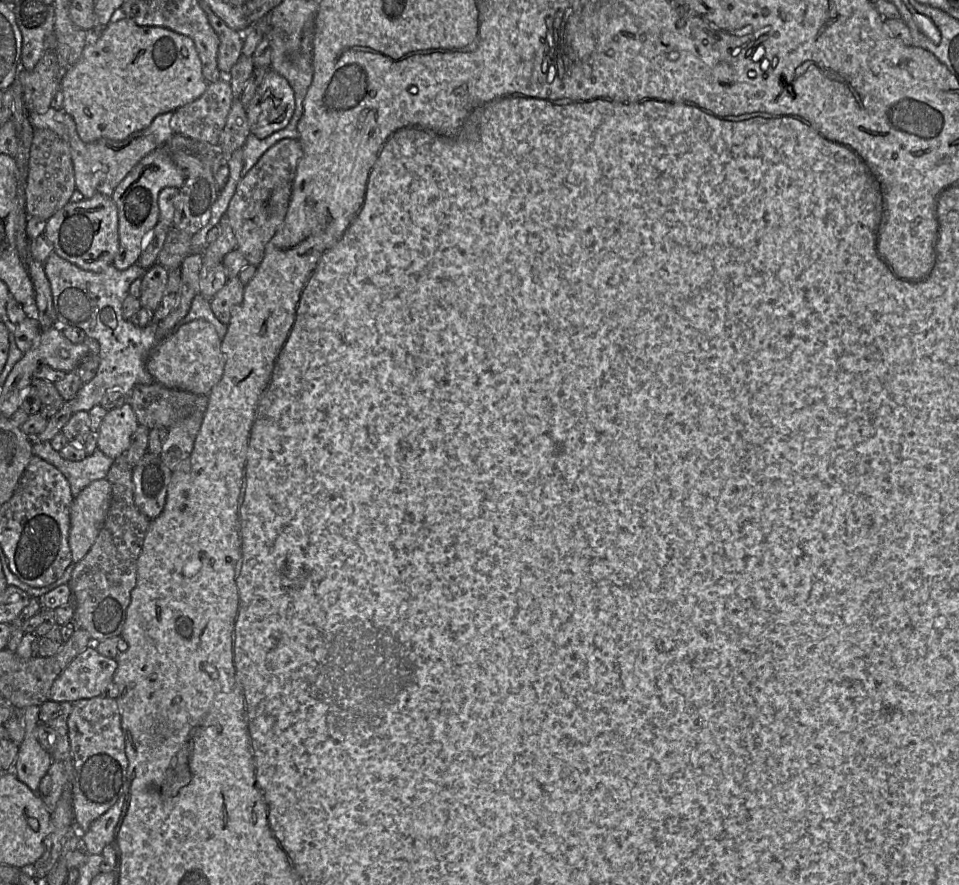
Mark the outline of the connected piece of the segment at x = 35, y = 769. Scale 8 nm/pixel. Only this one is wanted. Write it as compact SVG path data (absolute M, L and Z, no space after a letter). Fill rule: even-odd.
M28 706L23 709L25 737L19 745L13 772L17 778L32 791L37 792L42 778L53 762L51 753L44 749L36 737L39 724L40 706Z

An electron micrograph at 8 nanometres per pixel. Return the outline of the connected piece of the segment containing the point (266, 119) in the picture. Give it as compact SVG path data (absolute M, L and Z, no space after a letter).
M270 69L246 107L250 133L265 139L285 128L295 109L294 91L289 82Z

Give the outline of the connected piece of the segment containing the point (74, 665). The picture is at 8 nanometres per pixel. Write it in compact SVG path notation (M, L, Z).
M91 644L54 681L49 699L57 703L98 697L113 681L117 660L101 655Z

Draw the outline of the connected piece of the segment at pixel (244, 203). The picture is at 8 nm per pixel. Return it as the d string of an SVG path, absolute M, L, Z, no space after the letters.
M282 139L266 150L238 182L227 216L237 240L237 249L251 265L257 267L261 263L267 243L285 219L301 156L302 149L298 140Z

